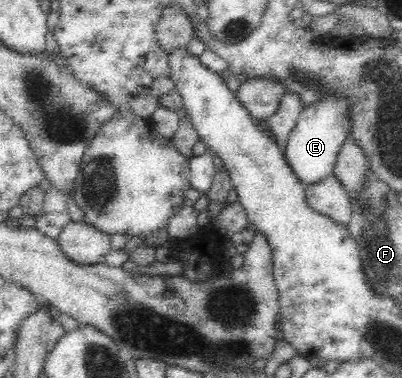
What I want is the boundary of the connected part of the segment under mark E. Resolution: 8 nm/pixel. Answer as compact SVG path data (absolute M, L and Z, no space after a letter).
M325 95L319 97L315 103L311 103L309 107L303 107L284 151L287 163L303 185L317 183L334 173L333 165L337 161L337 153L354 125L349 110L346 97L342 95Z

